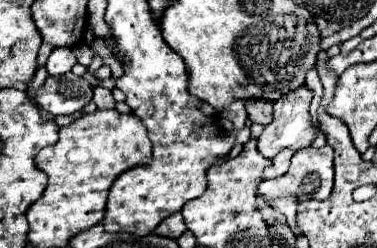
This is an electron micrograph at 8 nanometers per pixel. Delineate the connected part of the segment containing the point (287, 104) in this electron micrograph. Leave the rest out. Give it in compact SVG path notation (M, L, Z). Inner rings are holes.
M303 84L297 90L281 96L279 100L273 102L273 120L265 126L263 134L257 140L257 148L265 158L275 158L281 150L291 148L291 150L301 150L307 148L315 142L317 138L317 126L311 122L311 114L309 114L309 104L313 100L313 92Z

